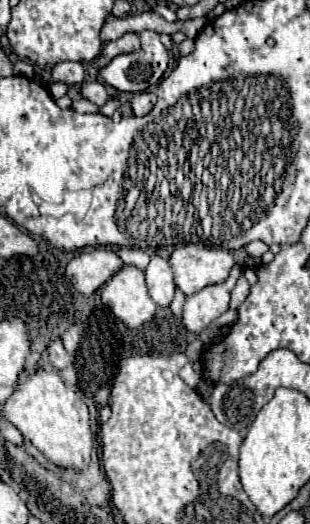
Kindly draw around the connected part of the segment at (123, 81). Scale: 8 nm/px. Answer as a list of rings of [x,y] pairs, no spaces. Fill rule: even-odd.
[[[143,32],[141,34],[141,50],[139,52],[131,52],[131,54],[119,54],[117,58],[113,58],[107,66],[99,68],[99,76],[103,78],[103,82],[111,84],[117,90],[123,92],[145,92],[149,86],[157,84],[159,78],[163,76],[163,72],[167,70],[169,64],[169,52],[167,48],[161,44],[159,36],[145,36],[145,34],[155,34],[155,32]]]

